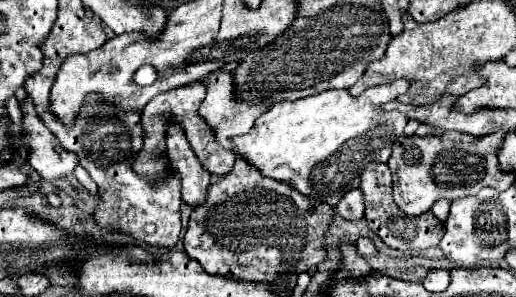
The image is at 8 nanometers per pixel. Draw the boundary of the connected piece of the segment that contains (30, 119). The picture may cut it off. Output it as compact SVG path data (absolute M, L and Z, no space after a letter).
M30 97L20 101L22 121L24 121L24 137L26 145L30 147L30 159L28 163L42 175L42 179L58 179L74 173L74 167L78 165L78 157L70 151L66 151L60 141L54 137L54 133L42 123L34 101Z

